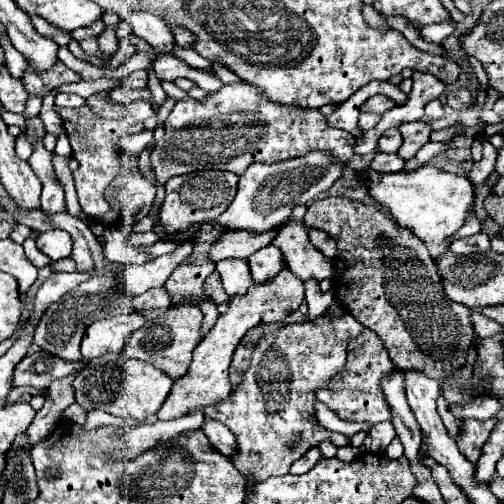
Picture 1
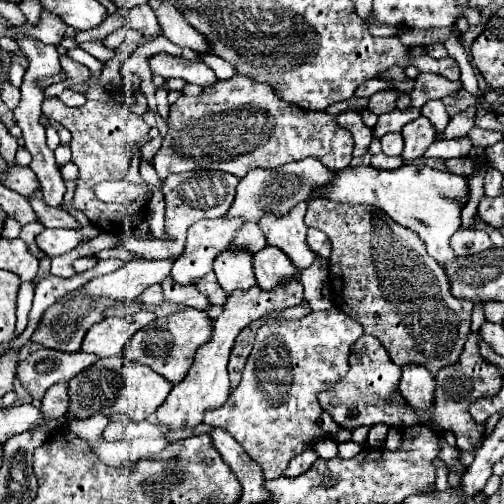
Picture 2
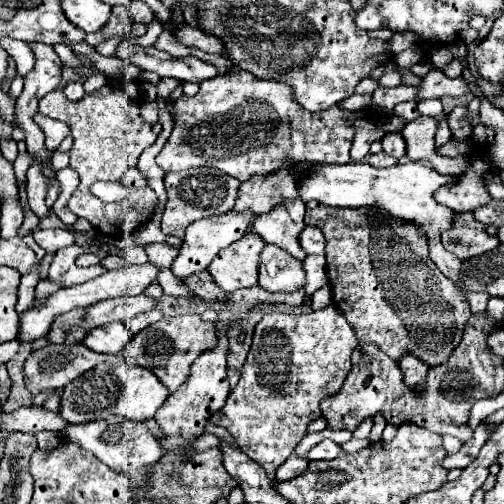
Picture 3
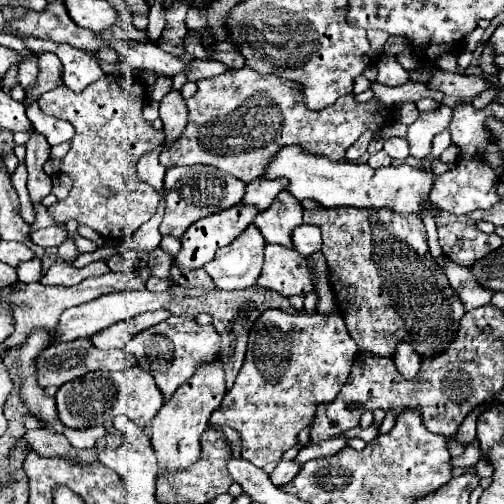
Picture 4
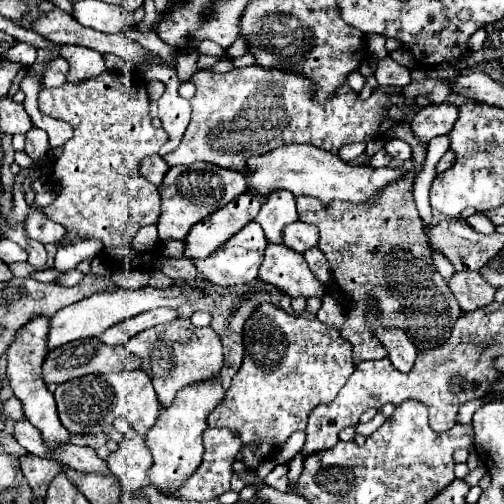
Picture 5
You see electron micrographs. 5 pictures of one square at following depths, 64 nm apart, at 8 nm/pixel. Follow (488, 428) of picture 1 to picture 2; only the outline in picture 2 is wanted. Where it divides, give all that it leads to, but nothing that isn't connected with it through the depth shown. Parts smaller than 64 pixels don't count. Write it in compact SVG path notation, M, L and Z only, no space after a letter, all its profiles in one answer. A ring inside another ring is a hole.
M470 334L464 352L460 356L460 362L454 364L452 368L442 368L436 374L436 412L434 412L434 420L438 424L438 428L442 430L452 430L456 434L456 446L462 452L470 452L474 454L476 444L484 438L486 434L486 424L478 424L476 420L472 420L472 416L468 414L468 406L482 398L482 396L490 396L500 392L502 388L502 372L498 366L488 364L482 354L480 348L476 344L478 334Z

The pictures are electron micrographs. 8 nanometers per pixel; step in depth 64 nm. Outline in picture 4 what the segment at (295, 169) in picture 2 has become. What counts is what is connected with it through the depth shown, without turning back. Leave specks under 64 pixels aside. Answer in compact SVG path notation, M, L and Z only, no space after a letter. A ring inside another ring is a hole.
M256 178L246 184L242 202L252 204L258 210L266 210L282 190L288 190L288 180L284 180L284 178L278 178L278 180Z

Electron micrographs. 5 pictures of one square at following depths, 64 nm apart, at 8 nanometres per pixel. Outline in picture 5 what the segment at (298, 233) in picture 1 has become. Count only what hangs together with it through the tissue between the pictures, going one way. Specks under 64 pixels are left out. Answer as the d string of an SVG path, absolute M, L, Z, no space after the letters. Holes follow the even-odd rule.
M274 190L268 198L268 204L264 204L256 216L256 222L264 228L266 240L274 244L284 244L284 236L282 236L284 226L296 220L298 220L296 196L284 190Z

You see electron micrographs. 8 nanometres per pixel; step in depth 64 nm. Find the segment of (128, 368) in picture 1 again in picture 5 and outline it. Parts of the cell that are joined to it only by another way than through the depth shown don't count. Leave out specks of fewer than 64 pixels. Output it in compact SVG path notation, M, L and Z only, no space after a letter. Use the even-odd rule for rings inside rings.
M124 370L114 374L88 374L70 382L64 382L54 392L58 404L60 422L72 434L96 434L102 424L112 424L116 416L128 416L140 434L146 434L158 418L160 400L146 372Z

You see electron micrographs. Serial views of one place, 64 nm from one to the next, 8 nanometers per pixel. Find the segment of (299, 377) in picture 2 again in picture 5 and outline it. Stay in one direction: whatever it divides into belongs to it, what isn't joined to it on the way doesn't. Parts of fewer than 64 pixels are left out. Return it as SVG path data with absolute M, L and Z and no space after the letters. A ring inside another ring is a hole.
M260 304L260 308L250 316L244 328L244 348L244 362L238 374L232 378L232 386L228 388L224 400L208 416L208 424L216 428L226 426L230 430L238 430L244 444L244 464L248 464L250 468L258 468L258 464L268 460L272 452L290 438L292 432L306 430L308 414L320 402L330 402L336 398L340 388L354 372L354 360L352 344L342 338L340 328L328 326L318 318L290 316L274 304Z

